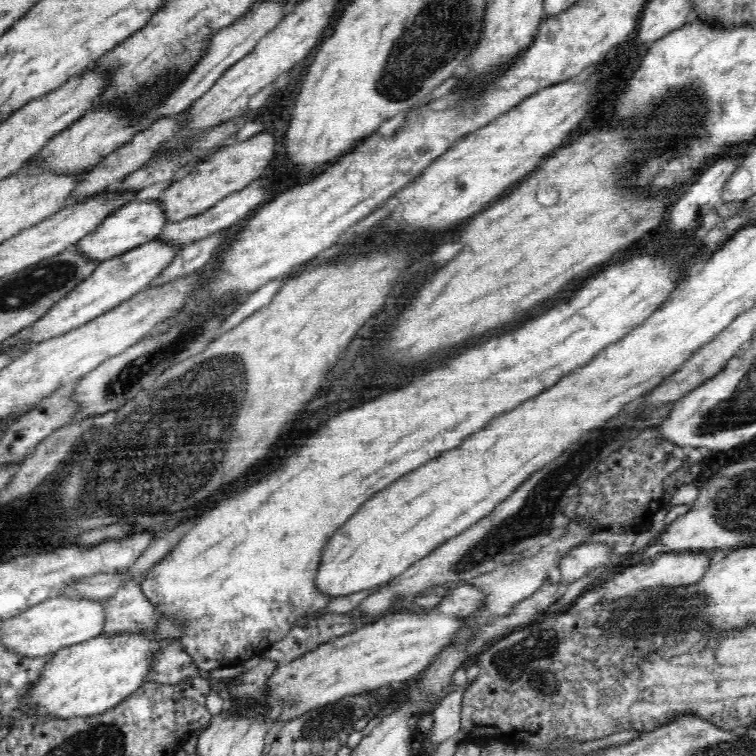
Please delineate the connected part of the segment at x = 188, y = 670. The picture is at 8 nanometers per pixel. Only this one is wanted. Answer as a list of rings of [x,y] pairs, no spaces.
[[[172,639],[153,650],[151,665],[145,680],[158,684],[176,684],[199,676],[200,669],[194,659],[184,651],[181,641]]]

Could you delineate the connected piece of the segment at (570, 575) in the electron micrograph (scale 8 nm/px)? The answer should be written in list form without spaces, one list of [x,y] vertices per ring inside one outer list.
[[[587,542],[572,548],[570,552],[564,554],[564,558],[560,558],[558,568],[561,571],[561,584],[563,590],[568,588],[572,582],[576,582],[578,578],[586,576],[592,570],[600,569],[604,566],[610,556],[612,556],[612,549],[606,543]]]

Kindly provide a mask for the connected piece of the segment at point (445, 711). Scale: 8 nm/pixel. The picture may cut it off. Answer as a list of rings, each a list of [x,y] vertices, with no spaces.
[[[473,664],[466,668],[467,682],[457,686],[451,693],[438,702],[438,705],[432,710],[433,725],[429,730],[429,734],[424,735],[424,739],[428,739],[433,748],[438,748],[440,744],[453,737],[460,732],[461,726],[461,704],[464,690],[475,680],[478,675],[479,666]]]

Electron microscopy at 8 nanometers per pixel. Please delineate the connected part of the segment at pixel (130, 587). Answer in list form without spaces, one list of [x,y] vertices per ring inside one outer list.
[[[139,582],[120,585],[106,602],[105,634],[152,634],[156,632],[159,614],[144,596]]]

